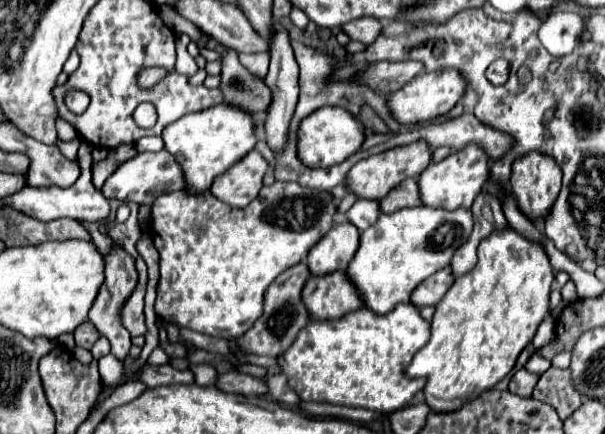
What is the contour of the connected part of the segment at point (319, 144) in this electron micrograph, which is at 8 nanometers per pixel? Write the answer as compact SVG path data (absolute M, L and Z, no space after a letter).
M321 107L313 111L309 117L305 117L299 125L299 137L297 137L297 149L299 159L303 165L311 165L311 169L321 167L327 169L331 165L339 165L347 157L351 157L363 143L363 127L349 111L341 107Z

